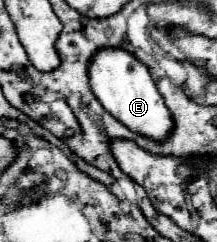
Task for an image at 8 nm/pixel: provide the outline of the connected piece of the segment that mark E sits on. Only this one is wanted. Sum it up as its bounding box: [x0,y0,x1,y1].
[89,48,173,140]

